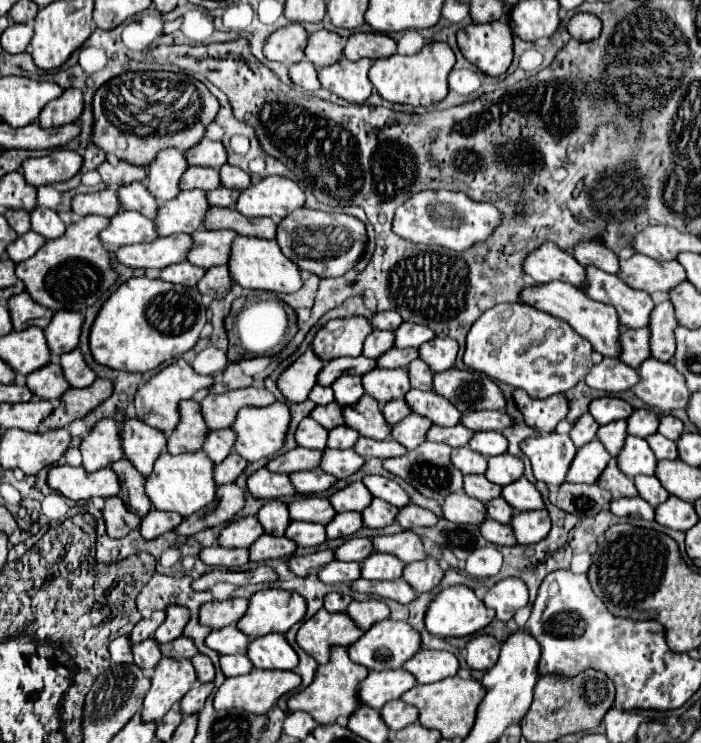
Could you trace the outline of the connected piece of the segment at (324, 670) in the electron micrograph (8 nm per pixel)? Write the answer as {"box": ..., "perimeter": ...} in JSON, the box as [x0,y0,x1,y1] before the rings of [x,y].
{"box":[288,647,368,725],"perimeter":[[[332,647],[330,661],[326,665],[318,665],[316,677],[310,687],[302,689],[300,693],[288,699],[290,711],[306,711],[310,713],[320,725],[338,723],[340,719],[346,721],[358,707],[358,685],[368,677],[368,669],[364,665],[354,663],[344,647]]]}

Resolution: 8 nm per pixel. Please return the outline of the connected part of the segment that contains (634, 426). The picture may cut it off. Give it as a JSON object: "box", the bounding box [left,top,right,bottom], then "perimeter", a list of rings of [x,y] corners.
{"box":[626,409,658,437],"perimeter":[[[634,409],[632,415],[626,419],[628,433],[636,437],[646,437],[656,433],[658,429],[658,415],[652,409]]]}

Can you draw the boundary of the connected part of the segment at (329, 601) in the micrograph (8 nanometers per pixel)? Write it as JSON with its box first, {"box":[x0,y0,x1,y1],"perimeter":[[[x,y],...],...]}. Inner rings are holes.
{"box":[324,593,350,613],"perimeter":[[[328,593],[324,599],[324,609],[330,613],[340,613],[346,611],[346,607],[350,605],[350,597],[348,595],[340,595],[340,593]]]}

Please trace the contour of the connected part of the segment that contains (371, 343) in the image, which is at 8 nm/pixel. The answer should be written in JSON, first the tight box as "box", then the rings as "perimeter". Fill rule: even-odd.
{"box":[362,329,392,359],"perimeter":[[[374,329],[366,341],[364,341],[364,351],[362,355],[364,357],[370,357],[370,359],[376,359],[380,357],[380,353],[388,351],[392,347],[392,331],[382,331],[382,329]]]}

